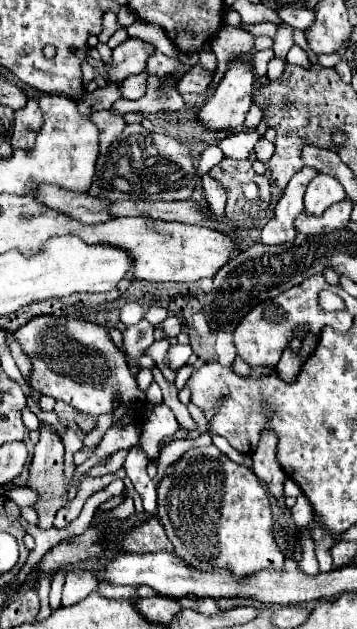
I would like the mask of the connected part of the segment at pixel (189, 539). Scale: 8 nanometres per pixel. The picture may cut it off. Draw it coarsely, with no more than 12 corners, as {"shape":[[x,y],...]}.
{"shape":[[215,446],[157,484],[179,558],[239,578],[285,558],[269,494]]}

